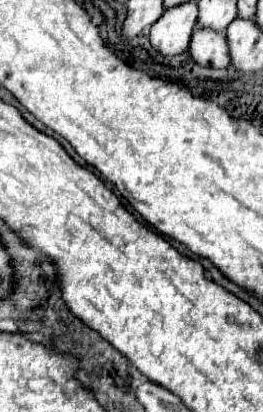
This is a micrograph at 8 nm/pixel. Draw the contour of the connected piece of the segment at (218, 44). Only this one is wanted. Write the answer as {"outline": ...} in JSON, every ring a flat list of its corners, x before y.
{"outline":[[196,28,190,40,190,56,198,66,226,68,230,64,226,34,208,28]]}

